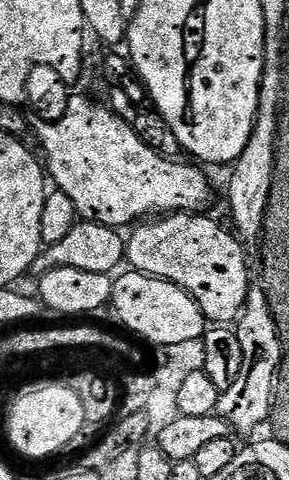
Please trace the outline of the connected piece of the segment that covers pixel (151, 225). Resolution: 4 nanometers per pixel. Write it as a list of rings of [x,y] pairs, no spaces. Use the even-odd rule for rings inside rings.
[[[195,212],[170,213],[137,224],[131,230],[133,233],[127,234],[126,237],[126,261],[137,273],[145,273],[151,277],[169,281],[177,285],[179,289],[184,289],[195,299],[209,322],[232,323],[244,310],[250,286],[248,257],[244,254],[246,249],[231,232],[228,234],[218,222],[204,216],[208,215],[197,215]]]

